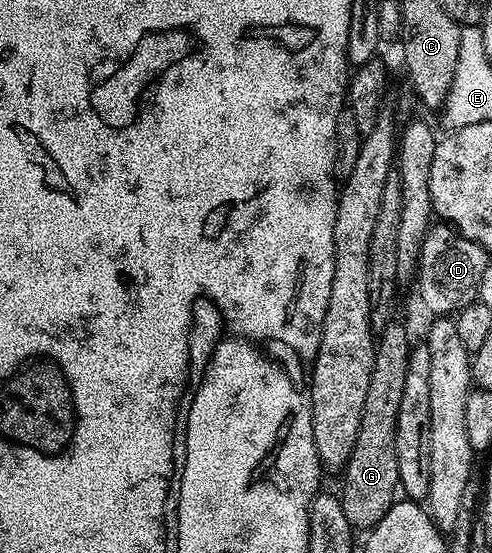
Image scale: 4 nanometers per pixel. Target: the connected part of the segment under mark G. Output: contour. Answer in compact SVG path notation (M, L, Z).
M393 319L377 336L374 366L370 384L366 391L362 422L354 453L344 470L344 485L340 489L340 504L346 521L353 530L368 531L389 512L396 502L394 493L399 490L397 459L397 421L399 406L402 405L403 386L409 368L409 353L412 341L407 329Z

